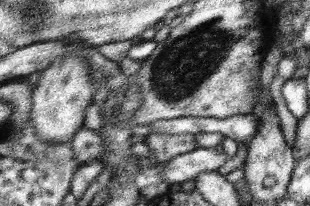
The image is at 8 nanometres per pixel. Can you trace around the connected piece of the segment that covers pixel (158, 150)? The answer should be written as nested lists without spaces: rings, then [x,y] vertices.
[[[146,133],[146,142],[158,162],[164,163],[176,156],[195,151],[198,146],[195,141],[197,133],[188,134],[149,134]]]

